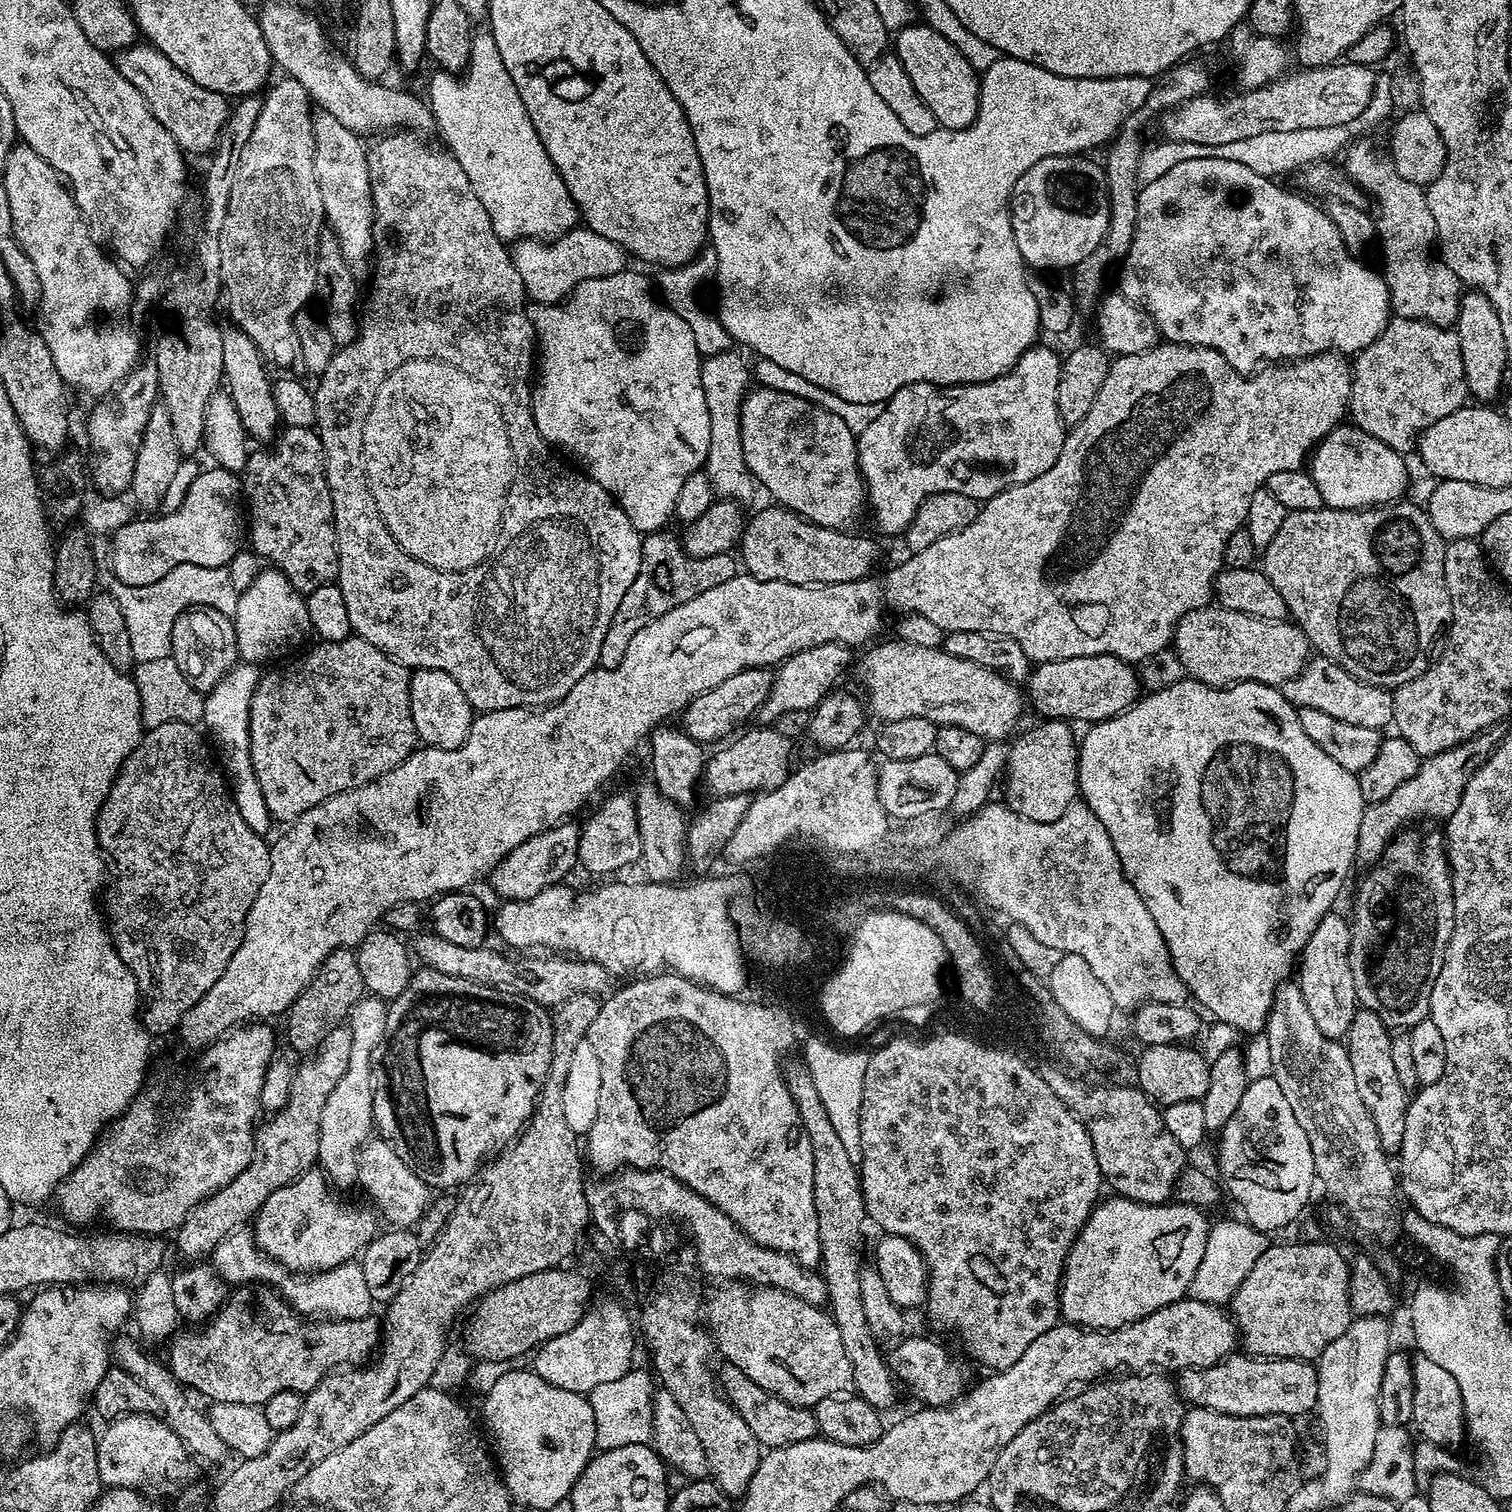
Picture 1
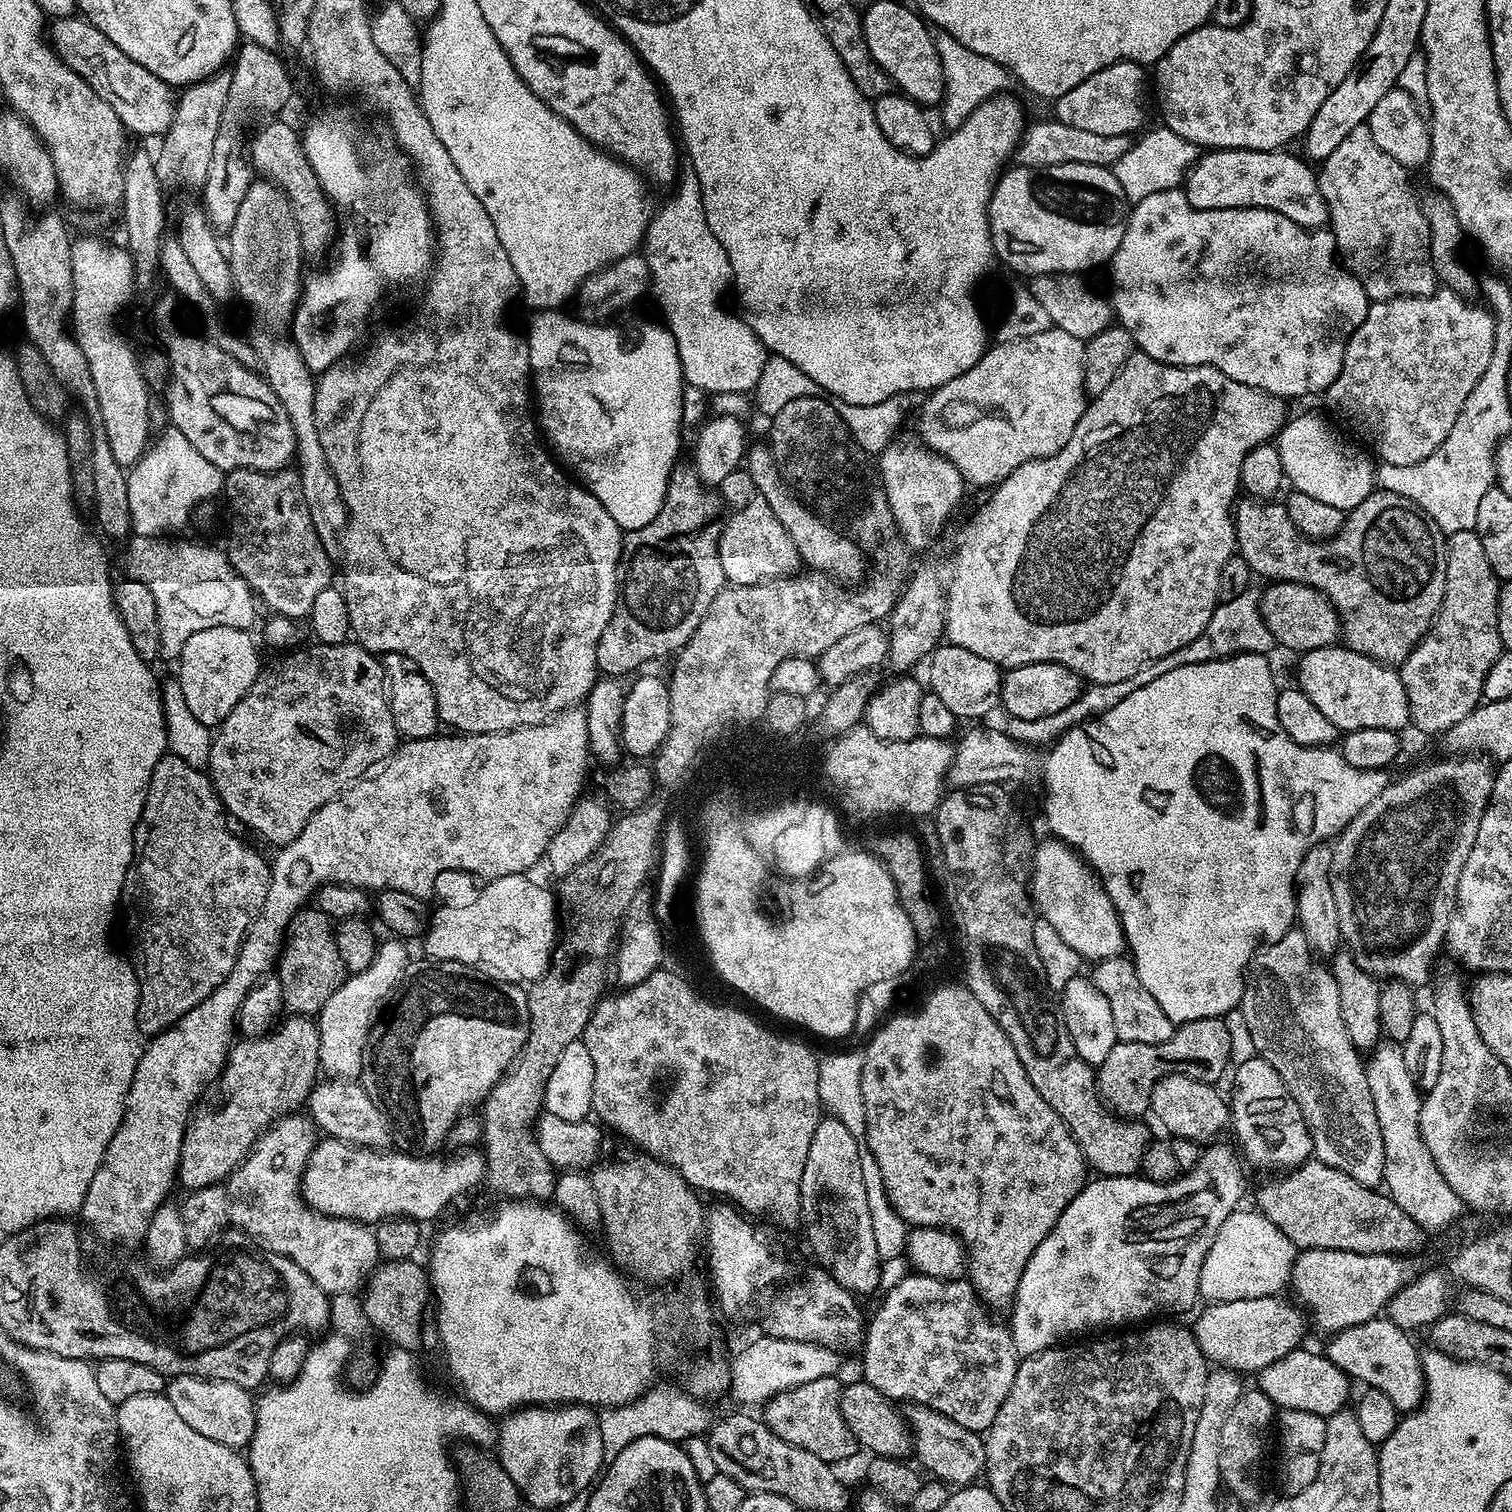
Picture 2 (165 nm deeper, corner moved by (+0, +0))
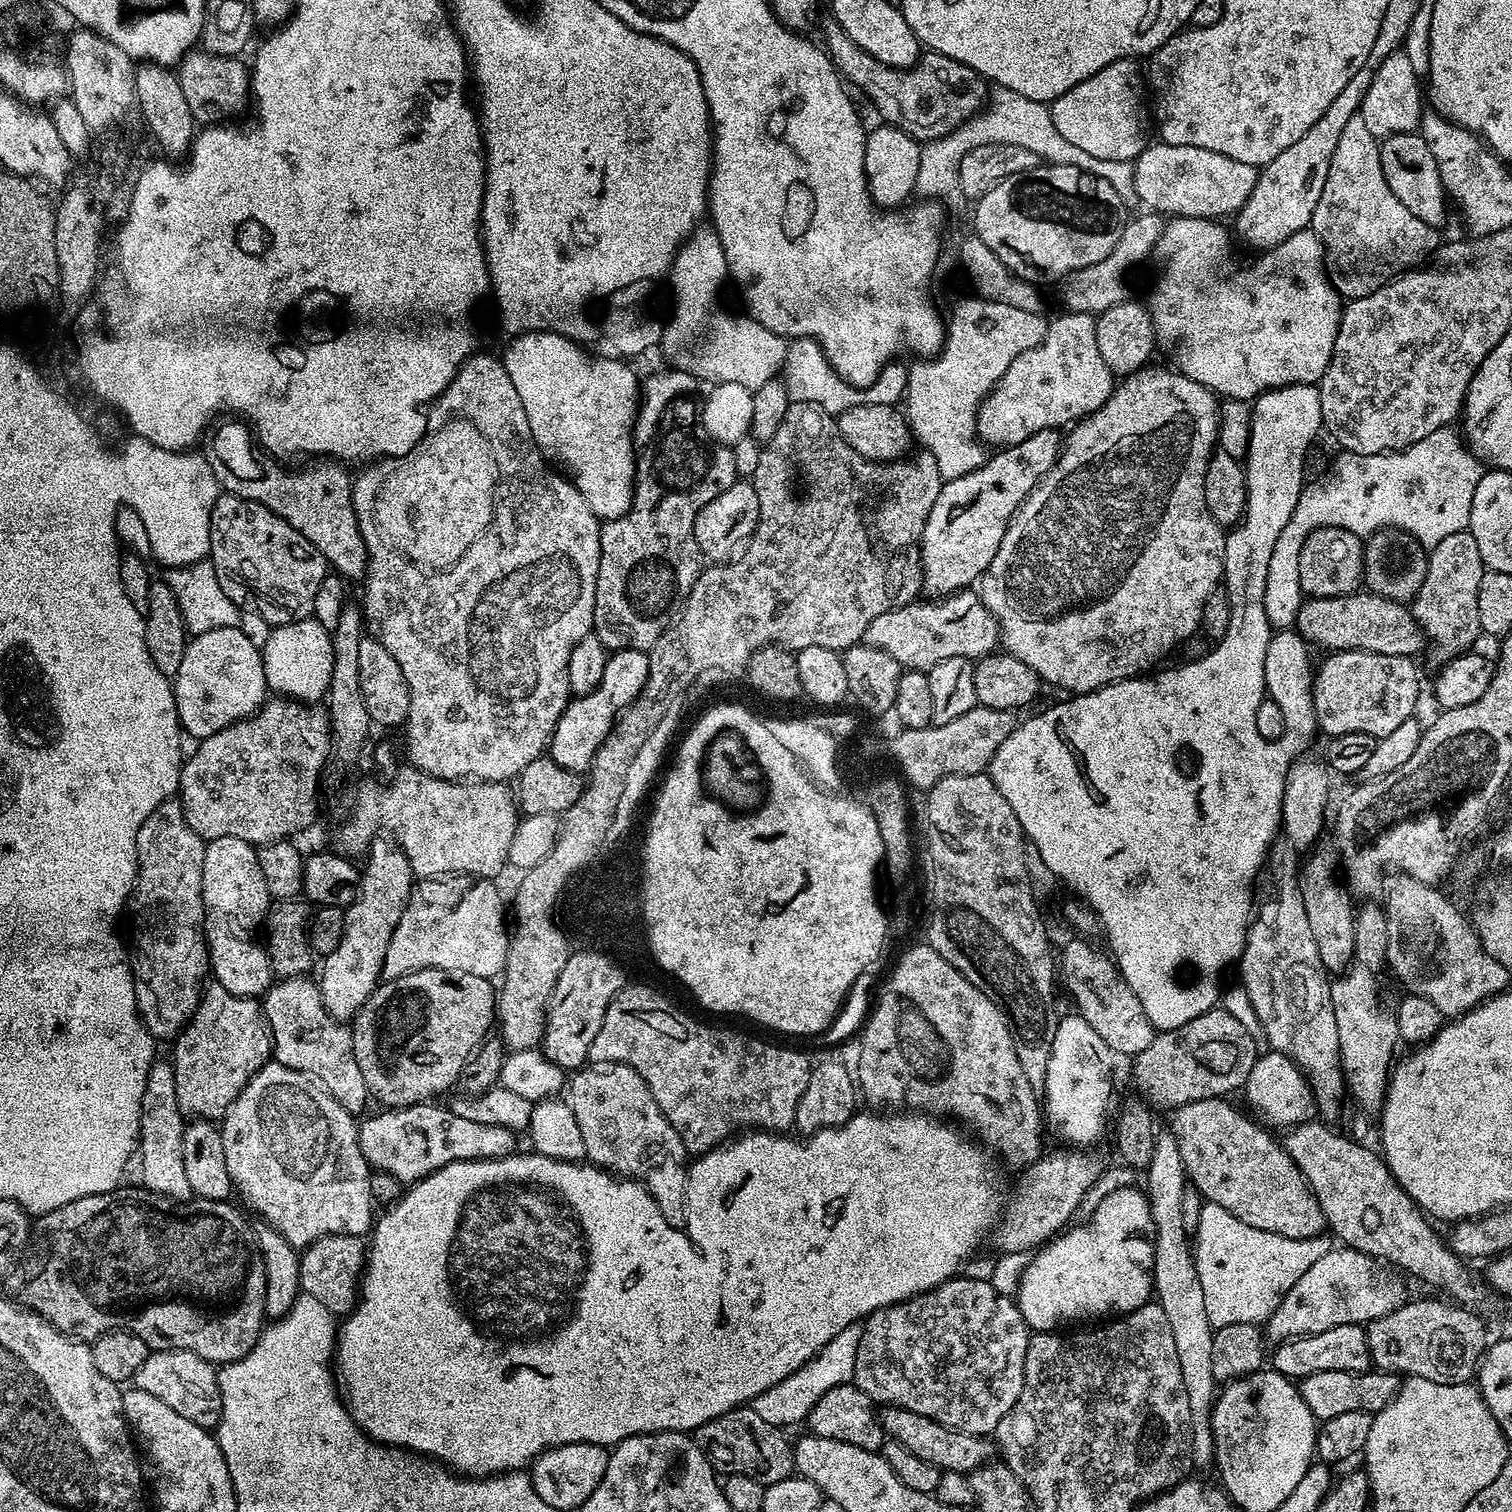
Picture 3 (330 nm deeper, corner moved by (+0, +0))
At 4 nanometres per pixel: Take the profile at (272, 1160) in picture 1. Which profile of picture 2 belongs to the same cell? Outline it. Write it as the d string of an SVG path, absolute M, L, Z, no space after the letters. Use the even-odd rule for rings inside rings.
M292 1014L287 1017L289 1020L281 1019L279 1023L275 1025L268 1032L267 1035L256 1036L252 1039L240 1038L233 1043L232 1047L228 1050L228 1060L224 1064L224 1069L220 1072L220 1079L218 1081L218 1087L215 1089L216 1097L213 1098L209 1104L201 1103L199 1107L193 1111L189 1121L188 1129L184 1132L184 1141L182 1142L182 1150L180 1151L180 1167L178 1169L178 1184L179 1187L184 1187L184 1190L191 1190L193 1188L205 1188L211 1184L219 1184L227 1181L231 1176L233 1170L241 1164L248 1157L248 1152L256 1144L256 1139L260 1137L260 1133L265 1128L270 1127L273 1122L279 1117L285 1114L292 1114L297 1111L296 1108L305 1103L308 1099L308 1095L312 1093L314 1085L317 1083L318 1075L321 1071L320 1067L320 1030L315 1019L307 1016L301 1016L299 1014Z

